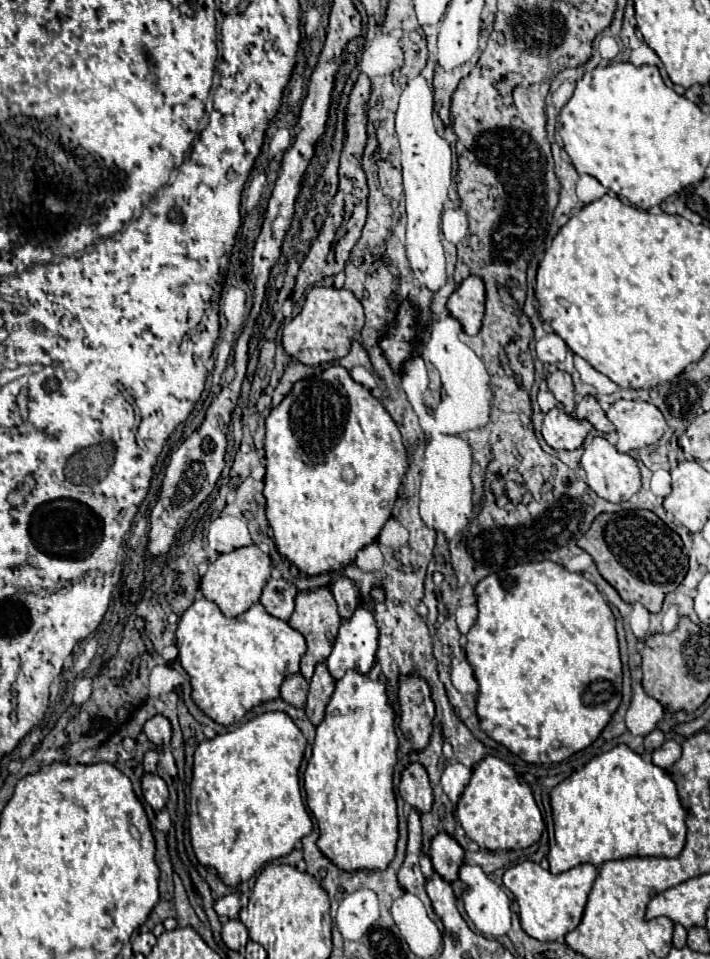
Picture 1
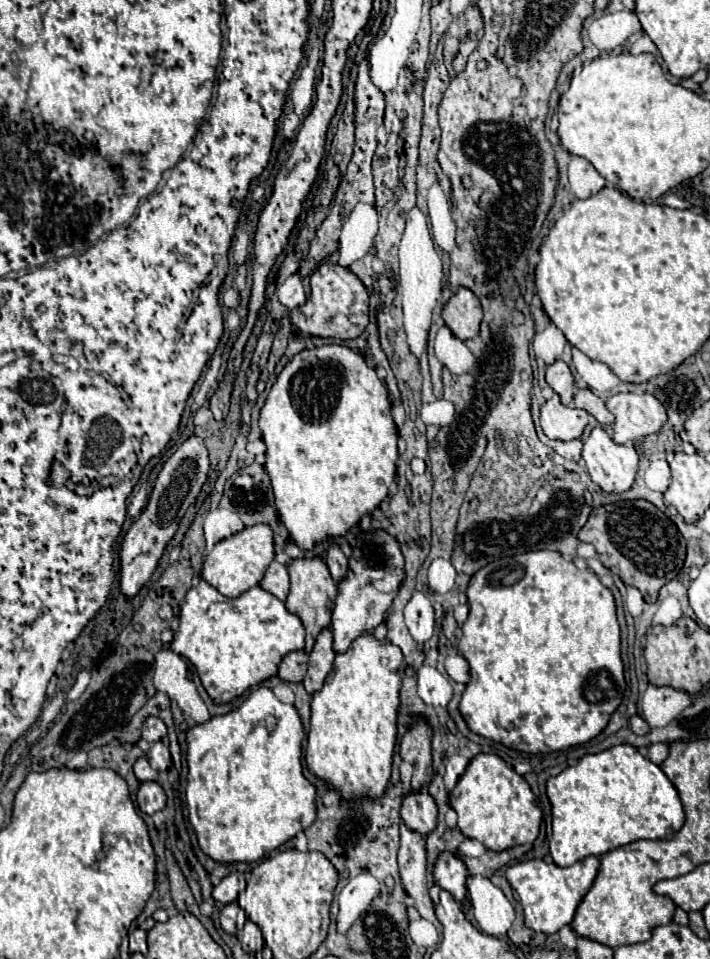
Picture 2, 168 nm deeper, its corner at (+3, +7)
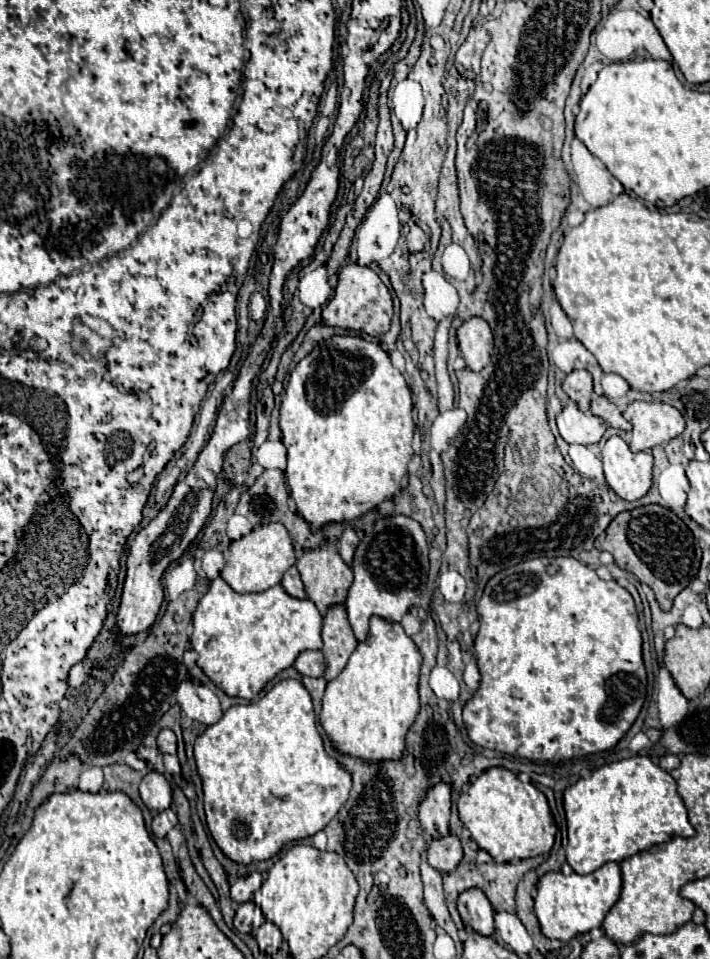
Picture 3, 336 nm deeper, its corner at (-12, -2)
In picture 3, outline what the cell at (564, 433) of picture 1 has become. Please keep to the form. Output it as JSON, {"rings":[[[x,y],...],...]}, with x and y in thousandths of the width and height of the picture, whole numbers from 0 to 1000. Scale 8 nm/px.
{"rings":[[[804,419],[790,428],[790,432],[785,434],[785,444],[790,457],[799,463],[821,463],[821,465],[844,461],[849,450],[855,448],[855,442],[846,436],[818,430],[810,419]]]}

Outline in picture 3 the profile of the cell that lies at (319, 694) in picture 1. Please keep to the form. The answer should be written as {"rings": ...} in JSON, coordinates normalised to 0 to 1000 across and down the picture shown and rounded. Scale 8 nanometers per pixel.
{"rings":[[[466,632],[461,642],[455,644],[455,684],[458,684],[458,709],[475,707],[489,686],[497,682],[503,667],[489,647],[486,632]]]}

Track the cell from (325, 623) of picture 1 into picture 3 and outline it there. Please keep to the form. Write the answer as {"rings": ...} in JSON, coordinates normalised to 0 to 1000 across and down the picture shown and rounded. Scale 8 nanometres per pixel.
{"rings":[[[458,567],[452,574],[432,574],[415,590],[430,609],[432,626],[438,626],[455,642],[466,632],[489,626],[497,596],[480,584],[472,569]]]}

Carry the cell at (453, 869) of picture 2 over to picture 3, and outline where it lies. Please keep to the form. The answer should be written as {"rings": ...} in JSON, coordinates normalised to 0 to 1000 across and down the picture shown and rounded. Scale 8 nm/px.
{"rings":[[[652,928],[652,932],[646,932],[644,936],[644,949],[652,964],[683,976],[694,974],[694,945],[692,941],[686,941],[680,928]]]}

